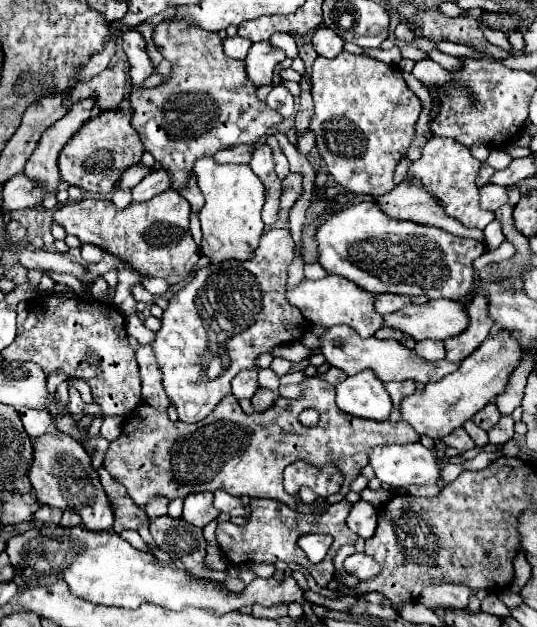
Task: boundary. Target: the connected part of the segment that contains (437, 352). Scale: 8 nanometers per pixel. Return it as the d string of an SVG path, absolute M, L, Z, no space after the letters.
M420 340L416 342L416 354L428 362L434 362L434 360L442 360L446 356L446 350L444 350L444 344L440 340Z

